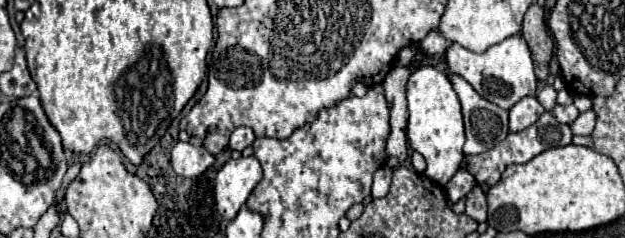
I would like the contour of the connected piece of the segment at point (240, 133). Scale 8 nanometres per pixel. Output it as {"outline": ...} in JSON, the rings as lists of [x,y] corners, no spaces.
{"outline":[[[237,127],[233,133],[231,133],[231,141],[229,141],[229,147],[235,149],[235,151],[243,151],[245,147],[249,147],[253,143],[255,135],[249,127]]]}

